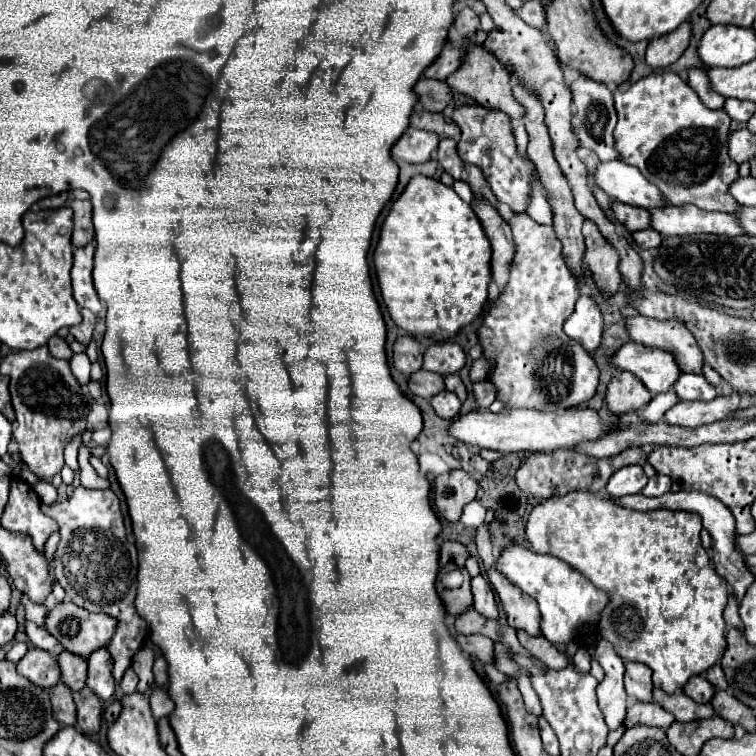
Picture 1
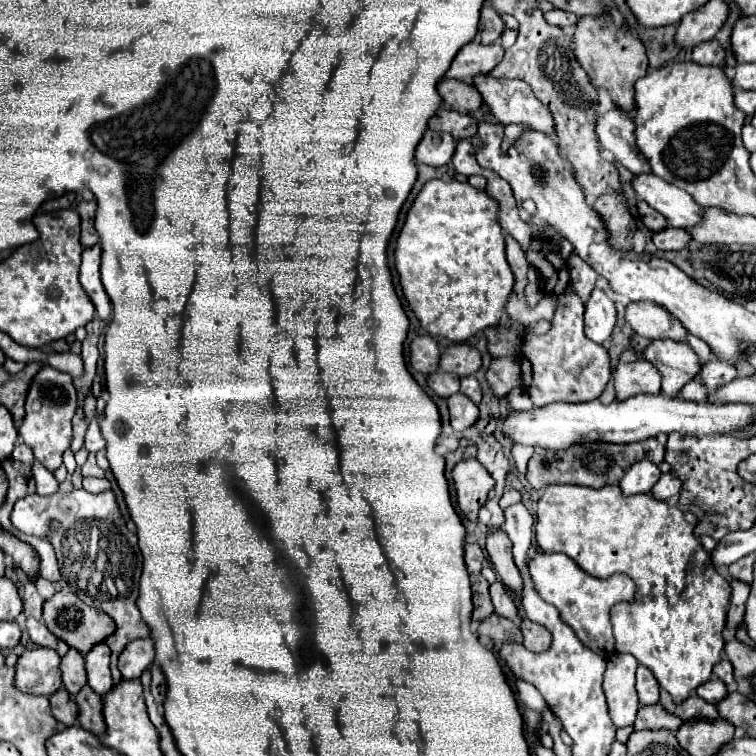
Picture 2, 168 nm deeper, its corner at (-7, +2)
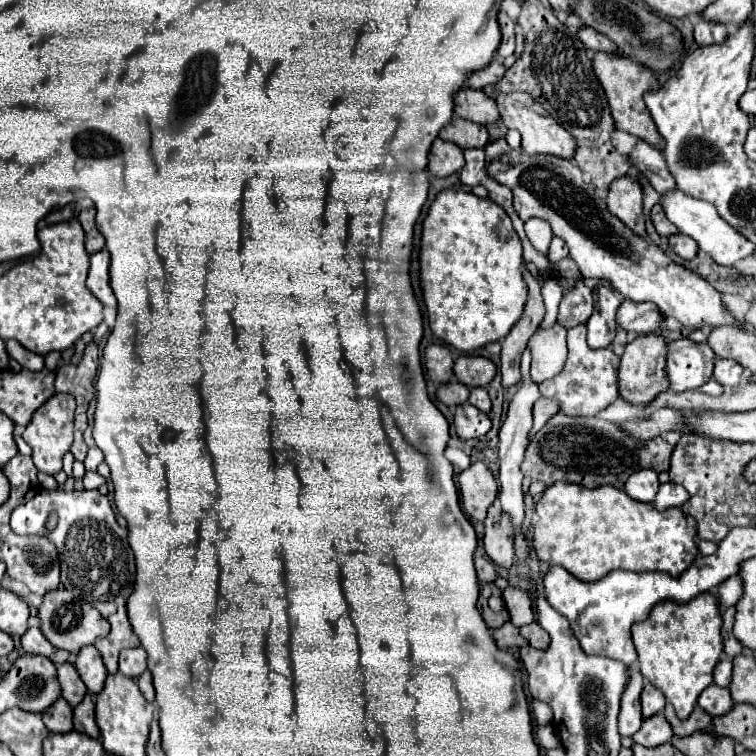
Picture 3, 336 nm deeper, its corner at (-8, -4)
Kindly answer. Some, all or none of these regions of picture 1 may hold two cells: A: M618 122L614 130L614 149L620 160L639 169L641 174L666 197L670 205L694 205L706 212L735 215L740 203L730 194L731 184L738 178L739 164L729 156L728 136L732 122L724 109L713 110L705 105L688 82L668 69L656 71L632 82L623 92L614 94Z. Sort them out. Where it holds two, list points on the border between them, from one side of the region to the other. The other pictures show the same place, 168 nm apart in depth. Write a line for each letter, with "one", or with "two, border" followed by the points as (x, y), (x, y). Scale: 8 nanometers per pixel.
A: one

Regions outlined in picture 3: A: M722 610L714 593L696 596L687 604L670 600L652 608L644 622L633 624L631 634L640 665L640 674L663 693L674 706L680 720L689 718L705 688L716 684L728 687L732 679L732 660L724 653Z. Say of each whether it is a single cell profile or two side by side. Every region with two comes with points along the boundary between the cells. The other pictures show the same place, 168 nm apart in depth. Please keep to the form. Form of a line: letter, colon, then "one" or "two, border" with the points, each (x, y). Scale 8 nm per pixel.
A: two, border (724, 653), (714, 666), (712, 673), (714, 683)

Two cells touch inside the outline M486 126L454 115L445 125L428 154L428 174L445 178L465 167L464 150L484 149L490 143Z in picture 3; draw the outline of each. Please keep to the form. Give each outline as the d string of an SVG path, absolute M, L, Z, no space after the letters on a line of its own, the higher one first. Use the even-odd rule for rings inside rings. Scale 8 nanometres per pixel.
M454 115L451 122L440 131L438 137L441 140L453 142L453 145L459 146L463 151L484 149L490 143L489 132L485 127Z
M439 137L431 145L428 159L428 174L440 178L460 173L466 163L462 148Z

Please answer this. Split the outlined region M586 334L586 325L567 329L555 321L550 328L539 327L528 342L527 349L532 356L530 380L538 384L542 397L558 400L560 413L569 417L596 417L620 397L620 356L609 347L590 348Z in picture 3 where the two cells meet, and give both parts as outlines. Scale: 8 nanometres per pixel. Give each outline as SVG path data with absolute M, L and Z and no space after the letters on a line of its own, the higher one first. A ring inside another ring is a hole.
M555 321L550 328L539 327L531 336L527 349L531 352L530 380L537 384L554 378L564 368L568 357L568 329Z
M586 325L574 326L568 329L566 342L568 357L564 368L554 378L538 384L542 397L560 402L560 413L569 417L596 417L616 402L620 397L618 390L618 371L620 356L608 348L592 349L587 340Z

